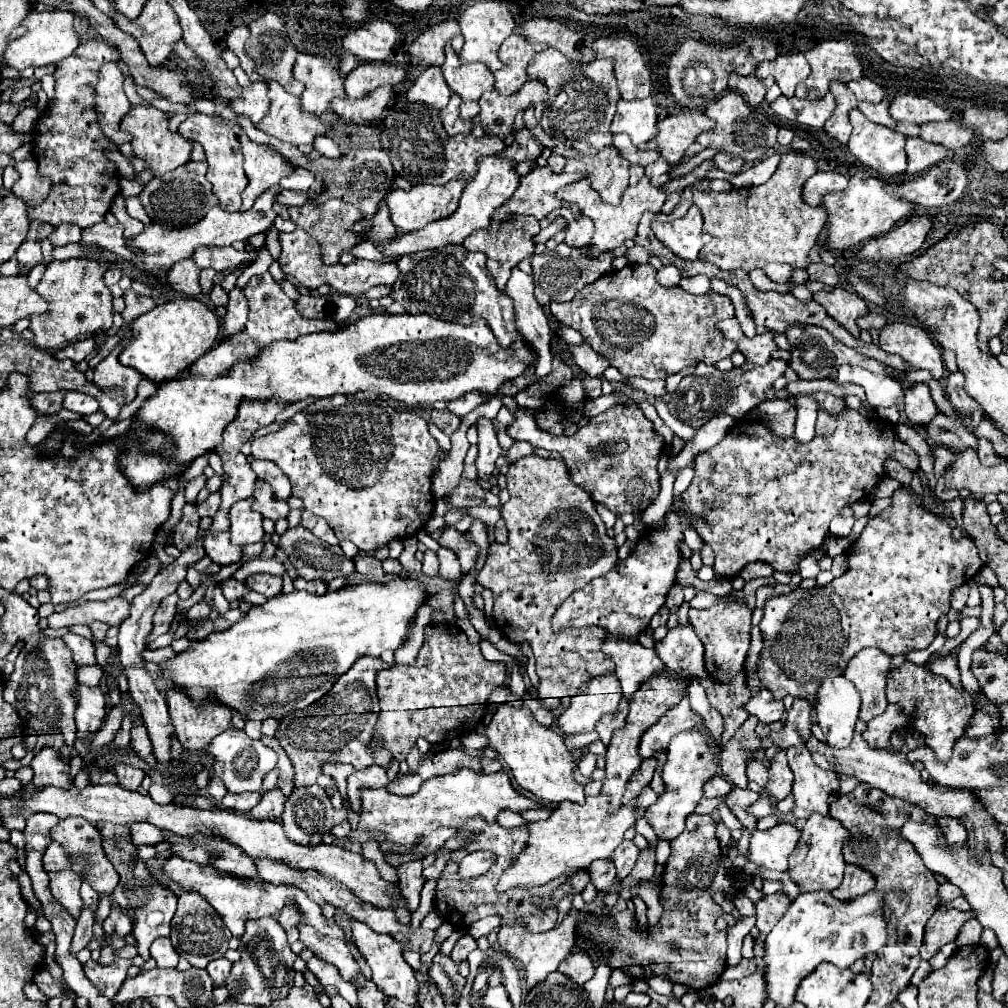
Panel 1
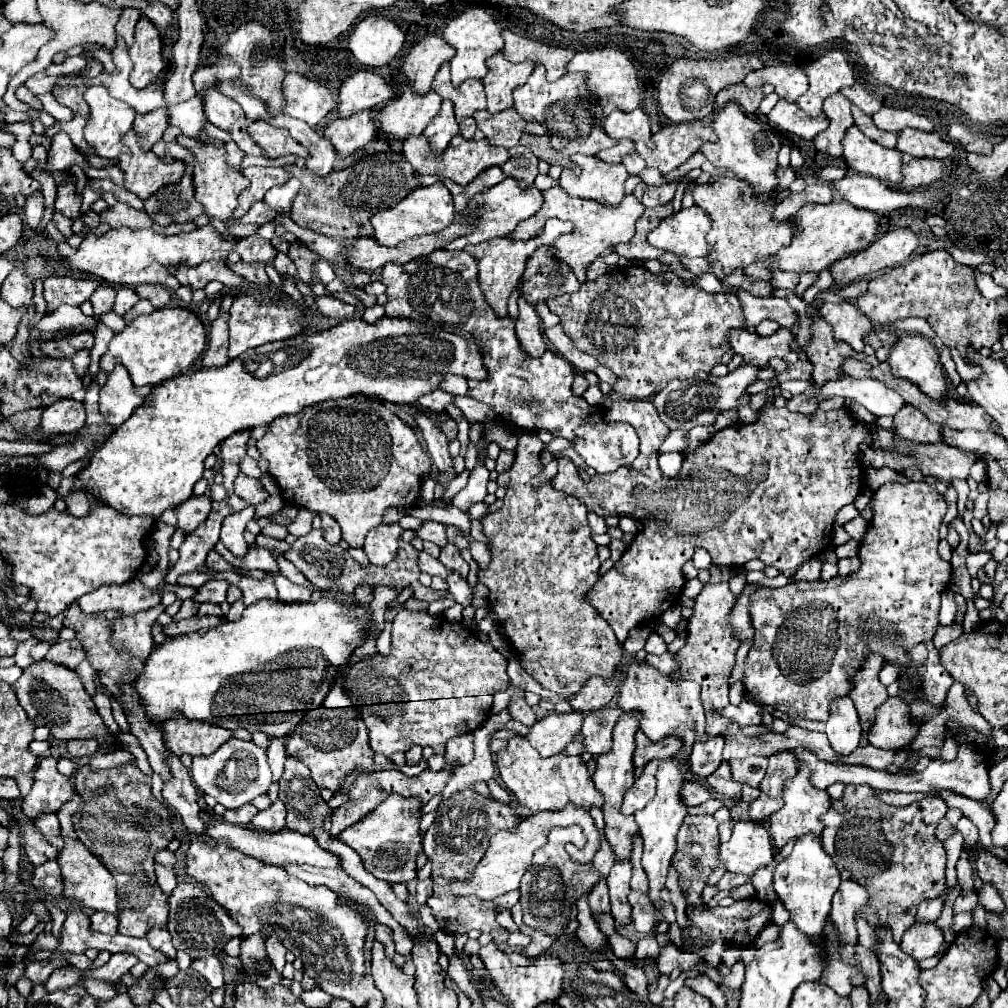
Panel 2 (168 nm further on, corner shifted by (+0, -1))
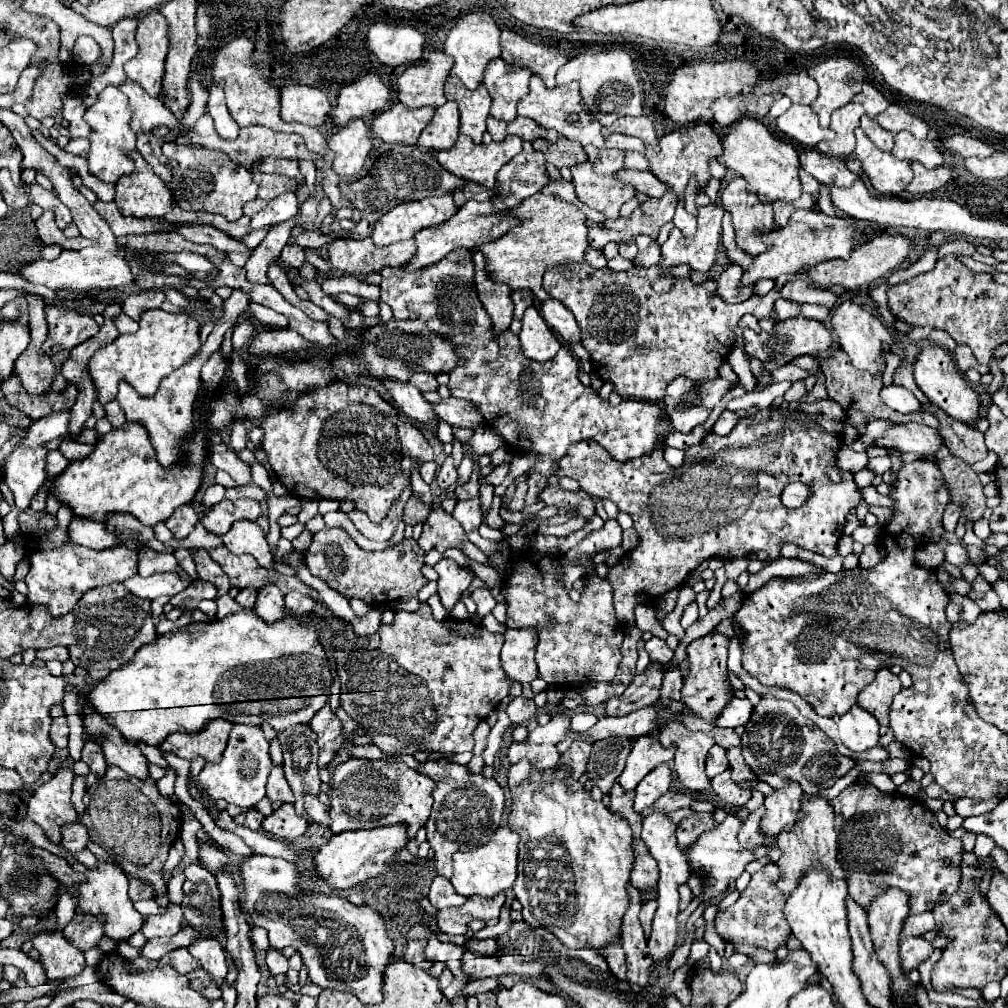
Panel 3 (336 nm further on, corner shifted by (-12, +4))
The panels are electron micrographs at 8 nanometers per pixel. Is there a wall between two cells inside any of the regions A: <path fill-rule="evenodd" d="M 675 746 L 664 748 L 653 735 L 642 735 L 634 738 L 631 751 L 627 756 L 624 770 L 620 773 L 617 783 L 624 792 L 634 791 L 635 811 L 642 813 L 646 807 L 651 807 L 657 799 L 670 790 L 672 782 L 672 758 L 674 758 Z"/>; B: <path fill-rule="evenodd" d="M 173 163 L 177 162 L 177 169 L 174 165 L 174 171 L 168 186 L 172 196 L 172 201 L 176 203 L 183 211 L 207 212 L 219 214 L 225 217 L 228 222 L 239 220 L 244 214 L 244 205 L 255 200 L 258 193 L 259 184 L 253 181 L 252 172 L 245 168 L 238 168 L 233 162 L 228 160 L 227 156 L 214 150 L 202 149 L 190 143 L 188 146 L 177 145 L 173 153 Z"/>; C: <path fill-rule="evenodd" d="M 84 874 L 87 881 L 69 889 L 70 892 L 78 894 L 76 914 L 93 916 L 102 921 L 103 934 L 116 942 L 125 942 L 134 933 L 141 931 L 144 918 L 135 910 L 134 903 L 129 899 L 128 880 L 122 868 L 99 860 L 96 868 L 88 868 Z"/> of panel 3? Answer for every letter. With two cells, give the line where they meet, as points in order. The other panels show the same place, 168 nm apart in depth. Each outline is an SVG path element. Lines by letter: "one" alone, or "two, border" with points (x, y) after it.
A: two, border (670, 765), (663, 762), (655, 766), (634, 787), (634, 790)
B: one
C: one

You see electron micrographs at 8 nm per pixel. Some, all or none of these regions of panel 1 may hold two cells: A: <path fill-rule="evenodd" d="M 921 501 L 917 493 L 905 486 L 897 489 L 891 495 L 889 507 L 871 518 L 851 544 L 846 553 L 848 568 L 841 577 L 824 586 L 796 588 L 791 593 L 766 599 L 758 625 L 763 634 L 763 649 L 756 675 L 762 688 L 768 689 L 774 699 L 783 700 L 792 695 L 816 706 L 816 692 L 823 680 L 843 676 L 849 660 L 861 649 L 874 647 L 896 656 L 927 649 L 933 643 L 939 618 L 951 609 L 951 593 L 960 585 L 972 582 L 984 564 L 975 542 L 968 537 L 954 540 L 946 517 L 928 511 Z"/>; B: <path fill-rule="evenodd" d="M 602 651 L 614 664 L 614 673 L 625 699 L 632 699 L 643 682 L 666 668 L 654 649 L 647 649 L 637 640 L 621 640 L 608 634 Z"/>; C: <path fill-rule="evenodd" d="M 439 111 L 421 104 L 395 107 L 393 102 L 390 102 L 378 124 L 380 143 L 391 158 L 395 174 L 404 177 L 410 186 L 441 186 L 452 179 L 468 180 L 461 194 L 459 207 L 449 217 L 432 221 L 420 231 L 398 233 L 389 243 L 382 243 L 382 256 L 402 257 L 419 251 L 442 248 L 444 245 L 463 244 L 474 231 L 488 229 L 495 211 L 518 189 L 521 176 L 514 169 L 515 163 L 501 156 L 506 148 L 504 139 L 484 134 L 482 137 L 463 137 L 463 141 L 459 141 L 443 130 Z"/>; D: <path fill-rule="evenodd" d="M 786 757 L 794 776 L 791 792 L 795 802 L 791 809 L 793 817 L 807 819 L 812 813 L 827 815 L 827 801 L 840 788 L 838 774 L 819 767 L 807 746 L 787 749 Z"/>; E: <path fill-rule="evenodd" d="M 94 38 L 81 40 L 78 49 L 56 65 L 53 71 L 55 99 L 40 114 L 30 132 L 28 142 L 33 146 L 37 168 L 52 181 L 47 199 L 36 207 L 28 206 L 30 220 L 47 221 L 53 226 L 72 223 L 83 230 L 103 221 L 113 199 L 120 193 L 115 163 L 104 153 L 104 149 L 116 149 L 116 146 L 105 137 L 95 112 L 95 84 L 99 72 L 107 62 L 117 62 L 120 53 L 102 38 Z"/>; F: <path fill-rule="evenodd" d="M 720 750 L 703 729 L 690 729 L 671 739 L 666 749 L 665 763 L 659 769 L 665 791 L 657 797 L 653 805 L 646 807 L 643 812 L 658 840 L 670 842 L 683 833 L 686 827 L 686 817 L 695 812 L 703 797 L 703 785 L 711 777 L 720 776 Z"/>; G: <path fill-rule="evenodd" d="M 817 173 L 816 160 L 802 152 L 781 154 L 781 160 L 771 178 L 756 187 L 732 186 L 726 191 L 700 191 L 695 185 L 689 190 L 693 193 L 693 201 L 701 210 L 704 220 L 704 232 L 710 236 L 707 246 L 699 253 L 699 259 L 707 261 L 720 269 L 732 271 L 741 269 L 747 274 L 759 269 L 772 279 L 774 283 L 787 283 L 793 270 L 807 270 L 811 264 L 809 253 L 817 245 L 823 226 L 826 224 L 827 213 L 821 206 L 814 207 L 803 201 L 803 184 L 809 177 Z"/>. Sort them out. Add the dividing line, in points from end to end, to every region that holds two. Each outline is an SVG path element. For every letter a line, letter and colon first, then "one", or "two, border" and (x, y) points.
A: one
B: one
C: two, border (500, 155), (491, 154), (483, 156), (478, 161), (475, 172), (467, 179)
D: one
E: one
F: one
G: one

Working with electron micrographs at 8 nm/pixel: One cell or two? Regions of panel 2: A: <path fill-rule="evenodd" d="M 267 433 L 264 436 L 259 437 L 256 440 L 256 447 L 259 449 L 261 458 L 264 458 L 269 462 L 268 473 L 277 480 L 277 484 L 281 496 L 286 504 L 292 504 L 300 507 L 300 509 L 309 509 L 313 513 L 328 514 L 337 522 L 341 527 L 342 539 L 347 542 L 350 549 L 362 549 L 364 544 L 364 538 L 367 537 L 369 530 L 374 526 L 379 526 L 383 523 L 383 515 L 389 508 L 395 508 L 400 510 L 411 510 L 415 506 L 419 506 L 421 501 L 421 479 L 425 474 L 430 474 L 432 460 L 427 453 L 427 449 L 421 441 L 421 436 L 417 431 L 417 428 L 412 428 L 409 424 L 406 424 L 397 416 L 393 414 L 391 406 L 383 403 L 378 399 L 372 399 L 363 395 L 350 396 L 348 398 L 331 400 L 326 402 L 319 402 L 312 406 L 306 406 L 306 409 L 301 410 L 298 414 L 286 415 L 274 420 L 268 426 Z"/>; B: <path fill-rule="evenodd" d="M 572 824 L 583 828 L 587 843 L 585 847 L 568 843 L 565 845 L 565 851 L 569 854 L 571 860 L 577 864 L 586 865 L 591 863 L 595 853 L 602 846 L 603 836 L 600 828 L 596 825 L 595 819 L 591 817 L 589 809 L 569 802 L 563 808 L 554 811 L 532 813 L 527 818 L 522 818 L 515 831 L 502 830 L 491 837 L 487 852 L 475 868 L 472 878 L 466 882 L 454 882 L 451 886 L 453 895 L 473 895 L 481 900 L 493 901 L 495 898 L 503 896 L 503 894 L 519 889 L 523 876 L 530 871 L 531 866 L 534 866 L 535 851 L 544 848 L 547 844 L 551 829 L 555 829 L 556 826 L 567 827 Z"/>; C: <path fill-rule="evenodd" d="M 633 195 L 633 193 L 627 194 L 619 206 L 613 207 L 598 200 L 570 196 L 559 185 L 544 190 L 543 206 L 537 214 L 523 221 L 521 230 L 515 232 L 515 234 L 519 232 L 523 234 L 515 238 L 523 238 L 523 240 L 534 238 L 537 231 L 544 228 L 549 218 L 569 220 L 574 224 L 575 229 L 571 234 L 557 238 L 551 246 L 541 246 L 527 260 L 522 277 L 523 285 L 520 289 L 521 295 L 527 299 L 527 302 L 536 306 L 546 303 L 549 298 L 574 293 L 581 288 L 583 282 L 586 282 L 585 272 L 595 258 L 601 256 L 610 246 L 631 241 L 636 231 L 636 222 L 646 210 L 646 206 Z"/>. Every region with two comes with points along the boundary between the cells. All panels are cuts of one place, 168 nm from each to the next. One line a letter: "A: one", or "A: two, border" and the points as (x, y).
A: one
B: one
C: two, border (551, 245), (553, 253), (570, 267), (581, 283)

